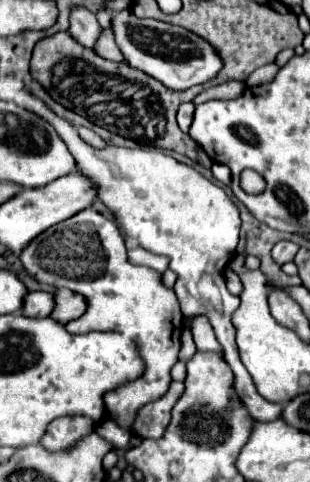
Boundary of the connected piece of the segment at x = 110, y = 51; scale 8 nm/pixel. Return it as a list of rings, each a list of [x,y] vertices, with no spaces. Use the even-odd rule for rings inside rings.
[[[102,28],[98,40],[96,40],[96,46],[94,50],[102,56],[102,58],[108,58],[108,60],[124,60],[124,56],[120,56],[118,52],[118,46],[112,38],[112,32],[108,28]]]

